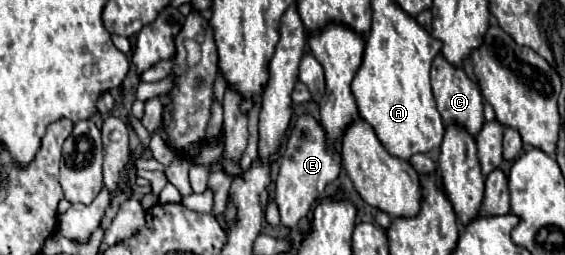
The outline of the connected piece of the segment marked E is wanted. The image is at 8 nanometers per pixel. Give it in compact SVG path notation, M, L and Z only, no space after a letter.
M299 116L291 126L287 146L281 154L281 170L275 188L275 202L279 206L281 226L295 228L299 220L313 210L317 198L323 194L327 184L331 184L341 174L341 170L341 156L327 148L325 132L319 122L315 122L315 118L311 116Z

